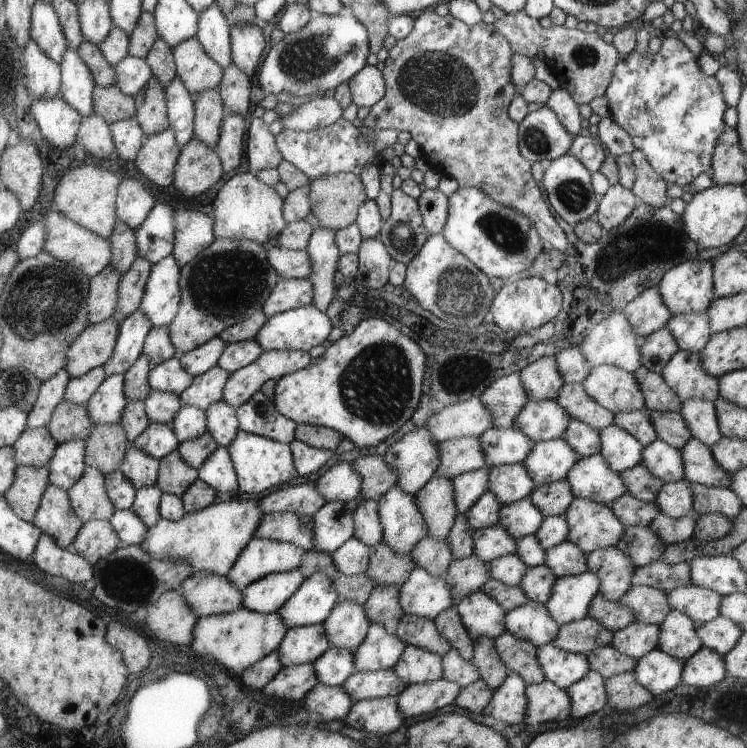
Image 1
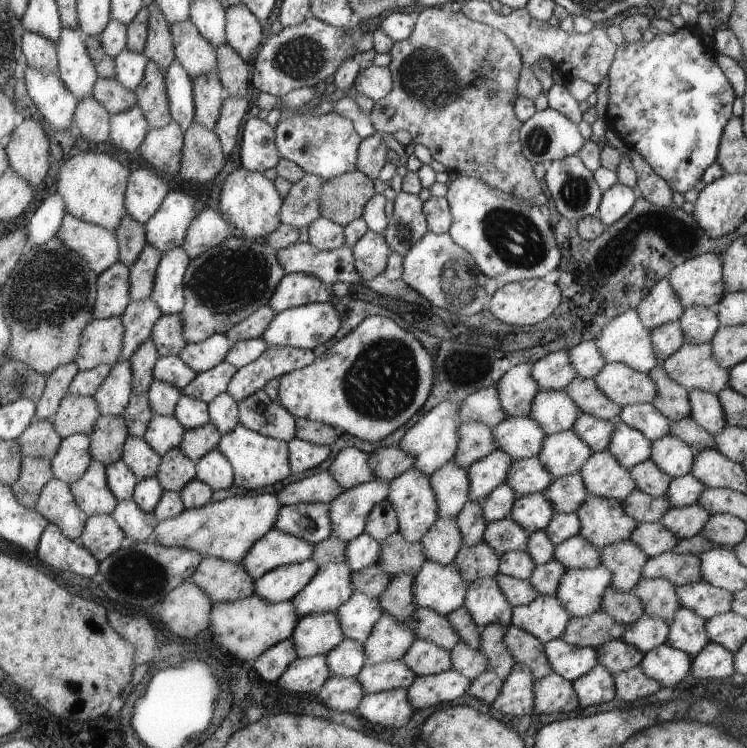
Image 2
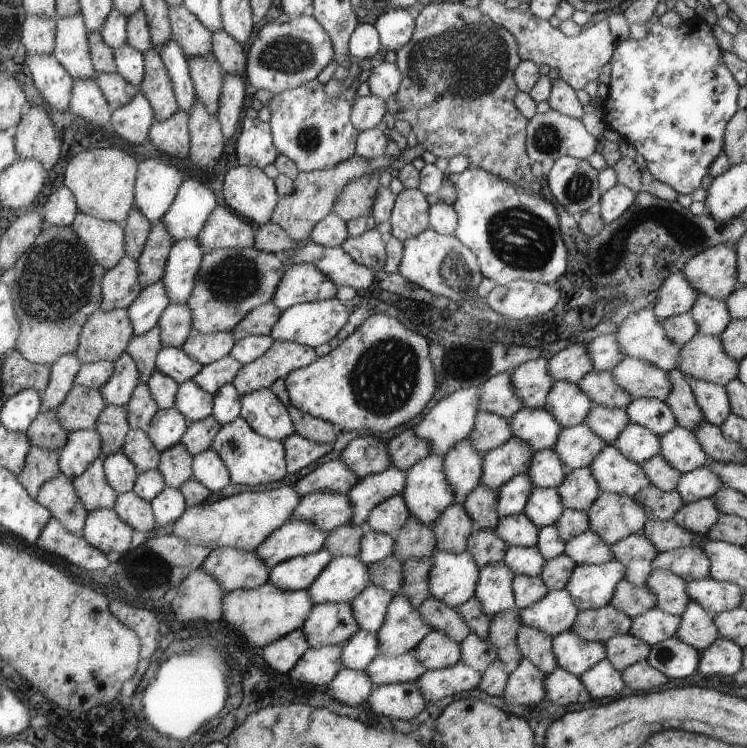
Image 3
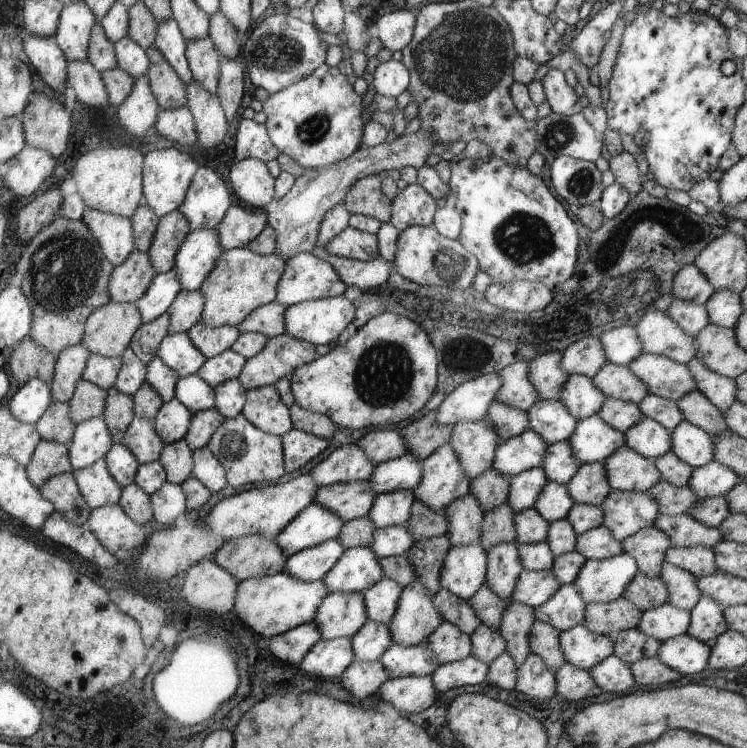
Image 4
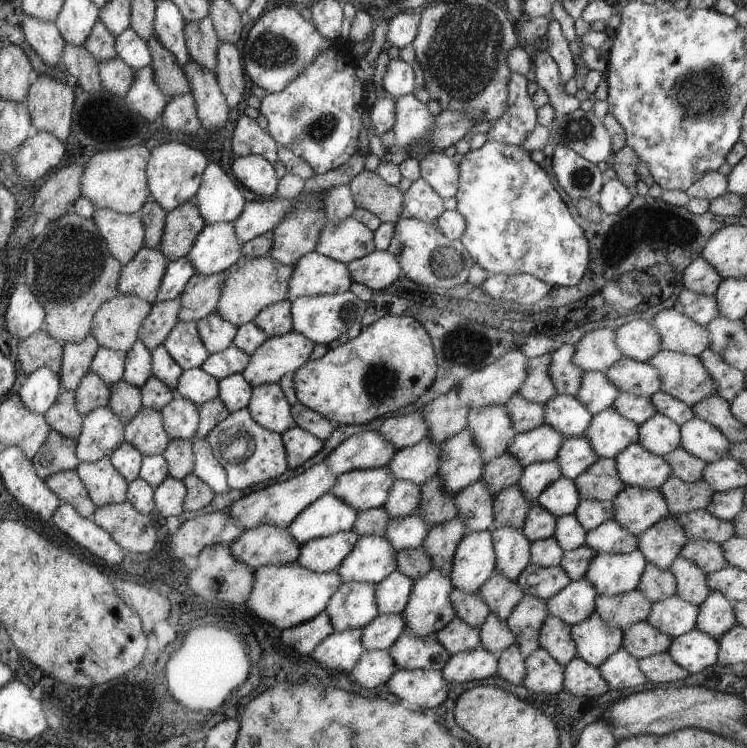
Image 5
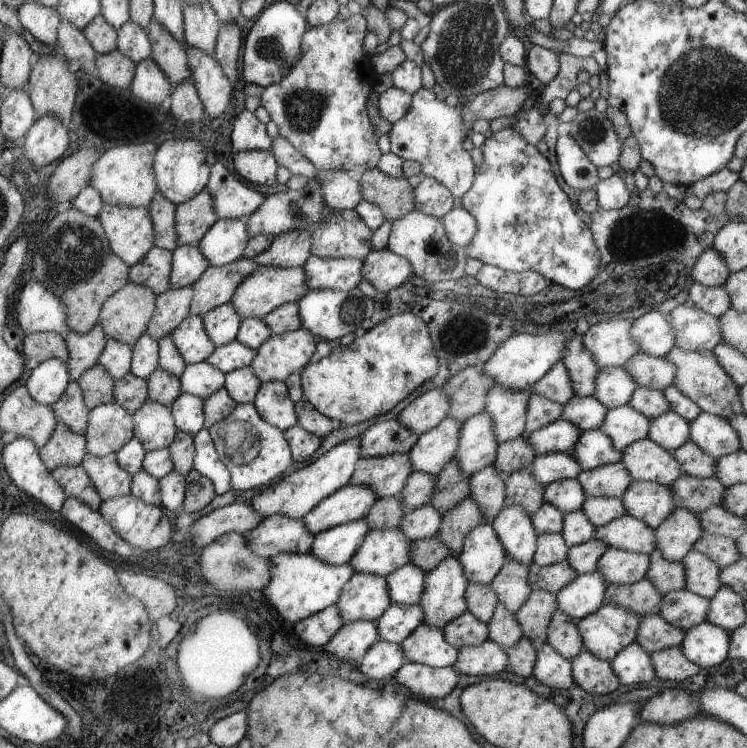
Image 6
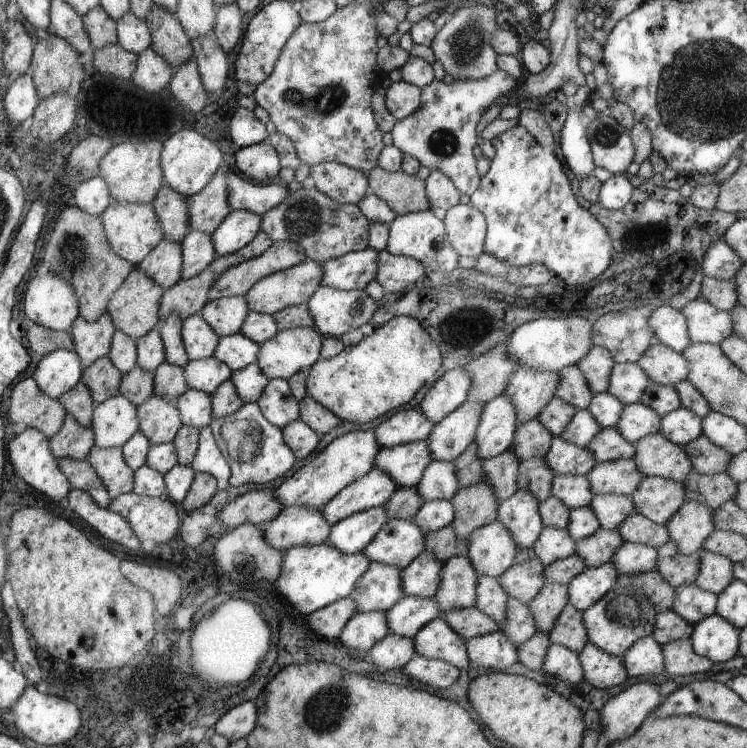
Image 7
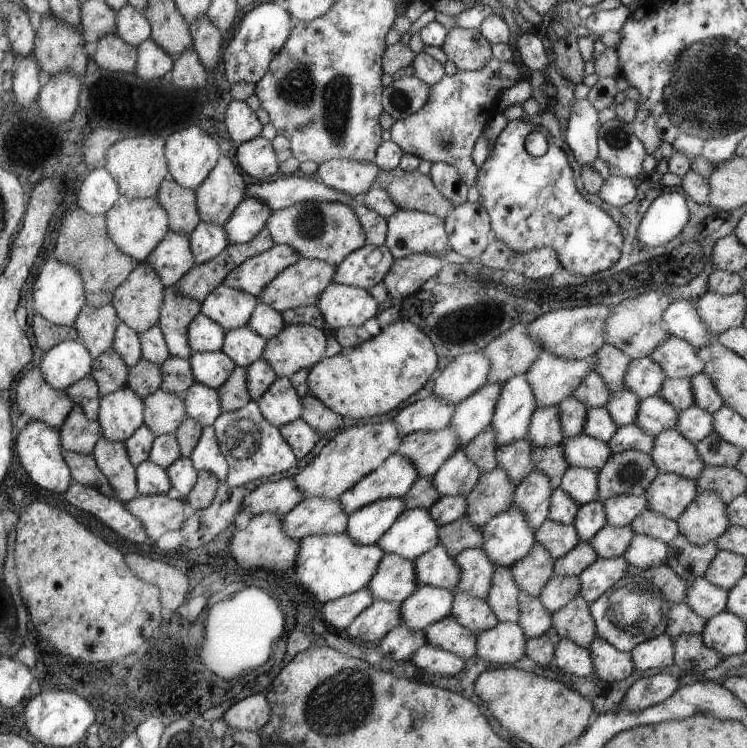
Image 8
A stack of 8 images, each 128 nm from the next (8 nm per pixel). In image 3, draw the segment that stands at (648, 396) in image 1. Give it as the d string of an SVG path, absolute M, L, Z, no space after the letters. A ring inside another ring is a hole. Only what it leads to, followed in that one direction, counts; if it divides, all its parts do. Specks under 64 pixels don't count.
M679 369L670 371L669 378L673 390L664 402L672 410L677 424L695 433L706 422L704 410L701 409L696 394L692 392L688 385L686 376Z

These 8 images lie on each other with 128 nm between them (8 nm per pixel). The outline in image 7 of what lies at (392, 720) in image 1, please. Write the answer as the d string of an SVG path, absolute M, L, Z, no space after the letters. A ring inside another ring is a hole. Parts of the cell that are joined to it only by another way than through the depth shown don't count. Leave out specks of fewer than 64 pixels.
M417 654L403 666L402 672L422 684L441 690L449 688L458 680L460 669L452 664L446 664L443 660L432 660Z

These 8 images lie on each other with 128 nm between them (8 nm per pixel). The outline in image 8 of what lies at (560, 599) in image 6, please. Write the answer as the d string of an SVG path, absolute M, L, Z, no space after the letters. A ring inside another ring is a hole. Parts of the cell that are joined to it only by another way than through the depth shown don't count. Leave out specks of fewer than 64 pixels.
M599 558L577 577L580 580L580 592L588 604L598 601L607 590L612 589L626 575L629 564L622 558Z

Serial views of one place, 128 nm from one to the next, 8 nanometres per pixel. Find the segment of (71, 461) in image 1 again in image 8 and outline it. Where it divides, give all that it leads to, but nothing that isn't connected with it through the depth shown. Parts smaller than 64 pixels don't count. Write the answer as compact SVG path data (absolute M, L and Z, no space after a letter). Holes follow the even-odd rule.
M127 386L104 396L96 418L102 428L101 436L110 442L124 443L144 425L145 405L139 394Z

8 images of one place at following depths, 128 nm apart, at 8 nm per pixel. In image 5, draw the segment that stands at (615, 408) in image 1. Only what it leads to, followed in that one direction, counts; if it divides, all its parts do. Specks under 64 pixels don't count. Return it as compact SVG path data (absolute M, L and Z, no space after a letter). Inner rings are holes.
M661 349L656 356L646 360L646 364L658 370L662 382L660 391L688 406L716 395L716 384L697 356Z

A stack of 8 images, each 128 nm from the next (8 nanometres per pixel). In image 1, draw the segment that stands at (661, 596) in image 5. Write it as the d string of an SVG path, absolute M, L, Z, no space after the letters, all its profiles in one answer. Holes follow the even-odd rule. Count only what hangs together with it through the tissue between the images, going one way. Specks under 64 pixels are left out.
M600 592L590 604L588 617L597 619L605 628L614 633L636 621L634 612L628 606L619 604L618 601L608 601L601 596Z

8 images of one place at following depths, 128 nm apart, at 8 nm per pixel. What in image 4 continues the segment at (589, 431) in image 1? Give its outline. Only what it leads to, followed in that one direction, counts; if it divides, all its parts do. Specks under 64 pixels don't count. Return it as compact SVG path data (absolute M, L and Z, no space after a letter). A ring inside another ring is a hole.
M613 397L607 398L598 415L607 424L622 433L628 431L645 418L645 415L635 403L614 399Z

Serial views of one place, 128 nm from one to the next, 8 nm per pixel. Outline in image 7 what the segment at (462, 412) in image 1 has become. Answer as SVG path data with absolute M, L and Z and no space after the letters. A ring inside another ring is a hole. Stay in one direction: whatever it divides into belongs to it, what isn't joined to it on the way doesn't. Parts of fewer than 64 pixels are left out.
M568 366L557 372L560 376L560 388L556 390L556 397L578 410L588 409L588 404L595 395L590 392L588 382L578 366Z

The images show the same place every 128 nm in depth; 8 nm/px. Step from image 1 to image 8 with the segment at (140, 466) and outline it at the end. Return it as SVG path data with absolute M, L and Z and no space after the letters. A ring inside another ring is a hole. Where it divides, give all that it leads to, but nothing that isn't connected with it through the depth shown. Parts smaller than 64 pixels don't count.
M158 389L143 399L143 402L146 404L144 406L144 425L150 428L154 436L174 435L186 420L187 410L184 410L183 396Z

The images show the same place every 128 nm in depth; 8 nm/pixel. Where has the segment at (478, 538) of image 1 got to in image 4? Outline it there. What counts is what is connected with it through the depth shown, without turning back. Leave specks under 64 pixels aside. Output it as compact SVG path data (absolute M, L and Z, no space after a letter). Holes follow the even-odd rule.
M534 508L521 510L514 516L514 528L518 545L535 544L546 541L550 523L546 522Z

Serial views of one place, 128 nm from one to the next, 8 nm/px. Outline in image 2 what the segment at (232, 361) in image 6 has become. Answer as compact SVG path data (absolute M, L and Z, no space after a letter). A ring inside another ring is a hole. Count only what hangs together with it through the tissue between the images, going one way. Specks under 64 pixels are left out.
M223 361L215 368L198 374L195 381L187 385L182 392L209 404L227 390L237 372L238 368Z

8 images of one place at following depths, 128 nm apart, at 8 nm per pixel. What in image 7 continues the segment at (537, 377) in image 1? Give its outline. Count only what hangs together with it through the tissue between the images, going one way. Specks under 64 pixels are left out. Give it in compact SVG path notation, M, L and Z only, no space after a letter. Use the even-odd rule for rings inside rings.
M636 306L634 310L626 308L626 310L620 310L620 312L603 314L592 324L593 344L609 350L614 362L636 363L636 360L654 344L654 332L648 324L654 310L655 308L650 308L650 306Z

